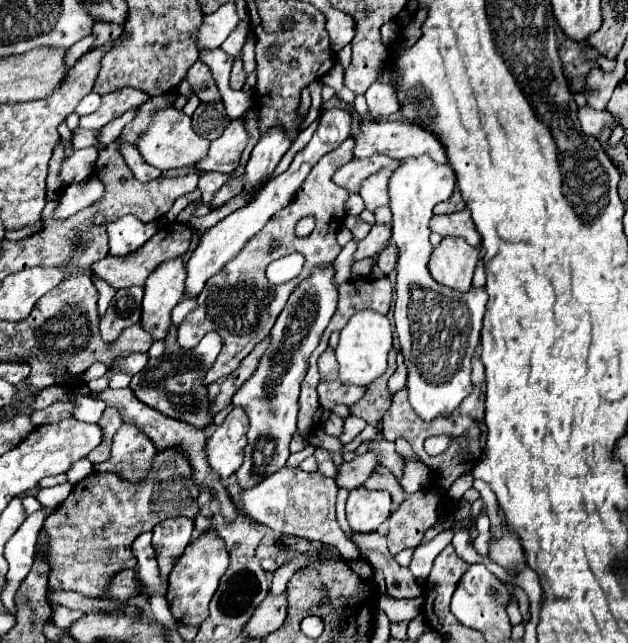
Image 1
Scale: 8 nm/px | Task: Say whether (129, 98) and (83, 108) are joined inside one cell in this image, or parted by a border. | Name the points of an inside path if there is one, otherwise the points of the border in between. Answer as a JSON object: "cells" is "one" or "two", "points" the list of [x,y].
{"cells":"two","points":[[81,117],[87,116],[88,114],[92,114],[92,112],[98,110],[98,108],[102,105],[102,96]]}

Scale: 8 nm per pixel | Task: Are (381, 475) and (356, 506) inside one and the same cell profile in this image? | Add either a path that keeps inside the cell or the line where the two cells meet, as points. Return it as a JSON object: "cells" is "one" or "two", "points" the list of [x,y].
{"cells":"two","points":[[364,487],[370,490],[386,491],[387,493],[390,493],[392,503]]}

